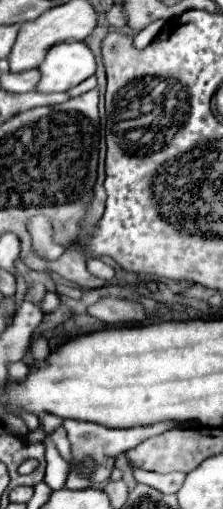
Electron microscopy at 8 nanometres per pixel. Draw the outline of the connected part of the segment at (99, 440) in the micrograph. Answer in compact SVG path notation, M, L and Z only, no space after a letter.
M66 419L64 421L64 429L68 433L68 441L72 445L72 465L80 465L84 457L92 457L94 463L96 463L96 469L94 469L94 475L90 479L84 479L80 477L78 471L72 471L72 475L68 475L66 479L66 487L68 489L88 489L88 487L98 487L100 483L104 483L112 469L116 467L116 459L120 453L124 453L126 449L134 449L136 445L140 445L142 441L146 441L148 437L154 437L154 435L160 435L164 433L166 429L174 427L176 423L156 423L154 427L138 427L138 429L106 429L98 423L78 423L78 421L72 421L72 419Z

